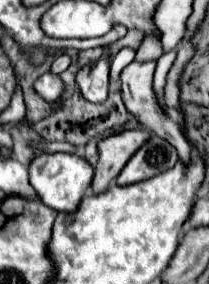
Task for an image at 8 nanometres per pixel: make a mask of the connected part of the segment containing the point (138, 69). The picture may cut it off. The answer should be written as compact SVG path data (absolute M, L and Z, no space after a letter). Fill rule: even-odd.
M133 60L129 66L125 66L123 72L121 72L121 76L119 76L119 78L121 78L123 102L125 102L127 110L139 120L141 126L145 126L147 130L153 130L157 136L161 136L163 140L167 140L169 144L173 144L173 146L177 148L177 152L179 152L179 160L191 164L191 144L189 144L189 140L183 136L181 126L179 126L177 122L173 122L167 114L163 114L161 108L159 108L157 102L155 102L153 88L151 88L153 72L155 72L155 60L149 60L149 62L137 62L137 60Z

